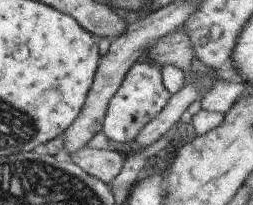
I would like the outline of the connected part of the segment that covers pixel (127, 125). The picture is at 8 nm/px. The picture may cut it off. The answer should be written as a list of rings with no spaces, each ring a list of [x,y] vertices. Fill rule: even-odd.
[[[145,59],[136,62],[109,103],[103,123],[103,133],[108,139],[120,143],[131,142],[152,119],[156,119],[163,112],[163,109],[171,102],[172,96],[164,85],[160,65]]]

